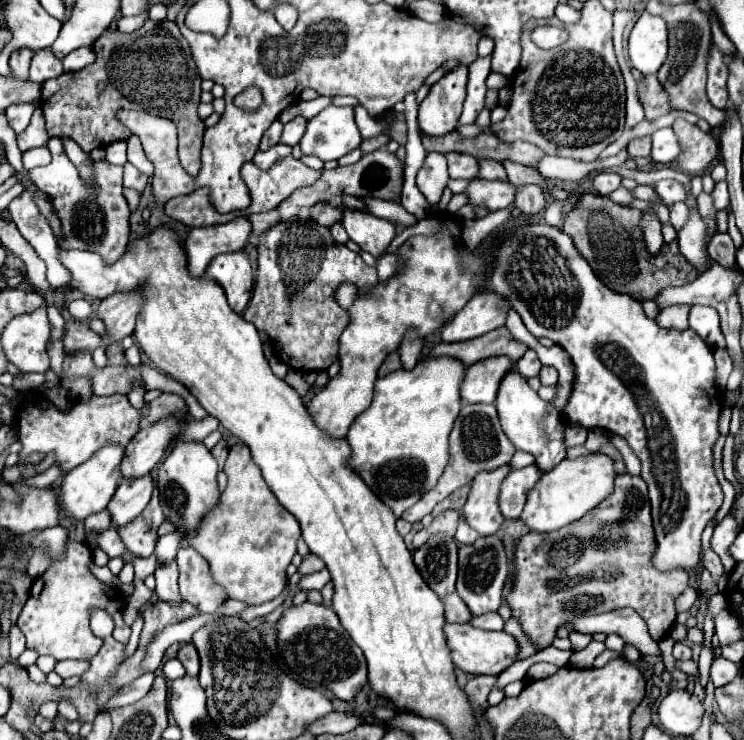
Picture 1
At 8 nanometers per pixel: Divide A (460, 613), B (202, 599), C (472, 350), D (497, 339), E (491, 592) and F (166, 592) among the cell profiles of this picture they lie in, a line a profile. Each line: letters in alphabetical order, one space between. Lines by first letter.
A
B
C D
E
F

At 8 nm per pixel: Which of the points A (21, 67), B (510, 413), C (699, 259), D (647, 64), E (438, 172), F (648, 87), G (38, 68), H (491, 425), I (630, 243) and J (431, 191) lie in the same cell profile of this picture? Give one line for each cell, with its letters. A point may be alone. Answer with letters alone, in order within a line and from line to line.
A
B
C
D
E J
F
G
H
I

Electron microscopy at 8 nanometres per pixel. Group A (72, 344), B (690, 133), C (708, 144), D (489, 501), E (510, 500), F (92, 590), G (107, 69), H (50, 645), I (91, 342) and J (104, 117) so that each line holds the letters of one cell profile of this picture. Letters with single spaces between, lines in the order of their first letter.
A I
B C
D
E
F H
G J

